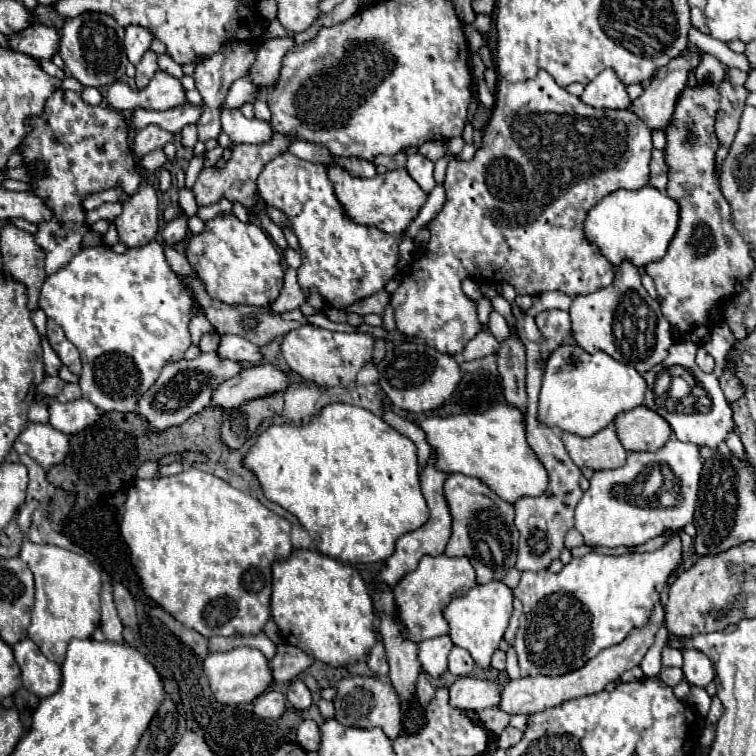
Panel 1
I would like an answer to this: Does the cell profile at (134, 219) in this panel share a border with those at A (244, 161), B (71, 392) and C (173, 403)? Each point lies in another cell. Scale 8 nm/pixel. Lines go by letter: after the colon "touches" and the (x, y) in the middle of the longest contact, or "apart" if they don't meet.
A: apart
B: apart
C: apart

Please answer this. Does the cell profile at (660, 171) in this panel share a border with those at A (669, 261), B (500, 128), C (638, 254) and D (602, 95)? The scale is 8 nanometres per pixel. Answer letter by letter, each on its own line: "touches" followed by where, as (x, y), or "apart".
A: touches (668, 168)
B: touches (649, 165)
C: touches (656, 188)
D: apart

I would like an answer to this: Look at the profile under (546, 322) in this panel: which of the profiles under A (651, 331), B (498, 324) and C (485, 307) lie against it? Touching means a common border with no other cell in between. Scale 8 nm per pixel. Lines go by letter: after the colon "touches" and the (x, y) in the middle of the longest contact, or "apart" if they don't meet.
A: touches (570, 324)
B: apart
C: apart

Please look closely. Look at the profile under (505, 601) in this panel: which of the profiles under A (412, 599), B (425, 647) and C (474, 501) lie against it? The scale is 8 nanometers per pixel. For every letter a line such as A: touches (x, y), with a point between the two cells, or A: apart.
A: touches (450, 602)
B: touches (450, 639)
C: touches (491, 580)

